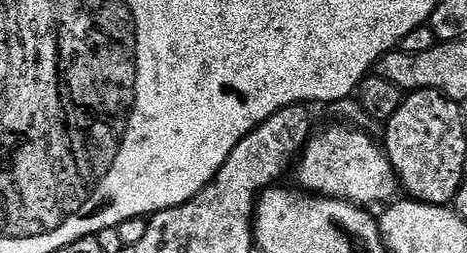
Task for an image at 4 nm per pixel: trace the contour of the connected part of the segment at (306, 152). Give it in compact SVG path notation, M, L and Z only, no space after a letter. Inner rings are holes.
M325 126L318 134L316 131L300 151L296 166L297 182L302 186L298 187L302 191L349 202L358 208L373 206L376 202L388 203L399 190L397 173L378 139L376 142L371 135L353 126Z

